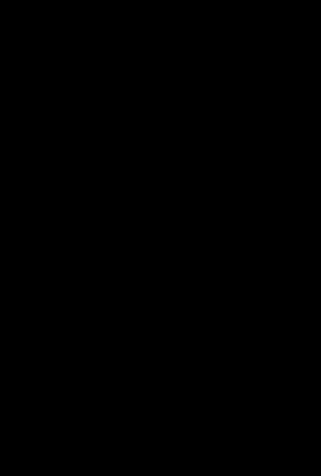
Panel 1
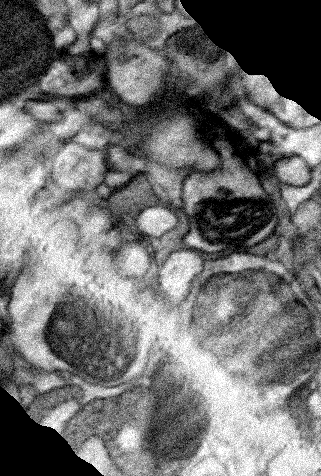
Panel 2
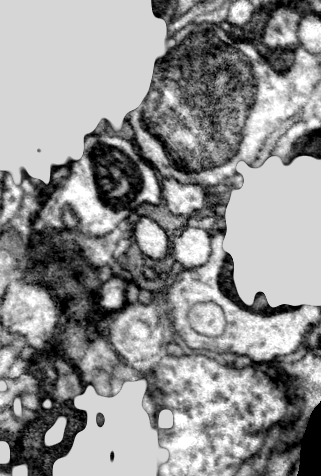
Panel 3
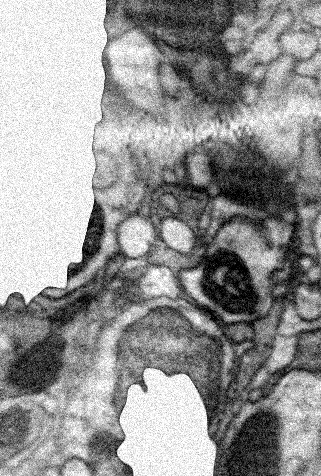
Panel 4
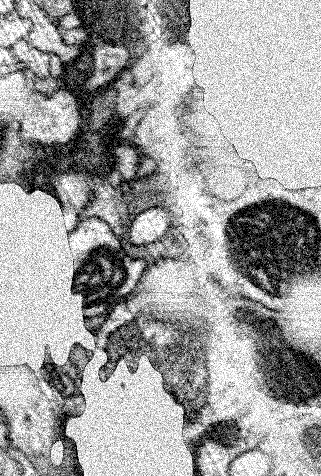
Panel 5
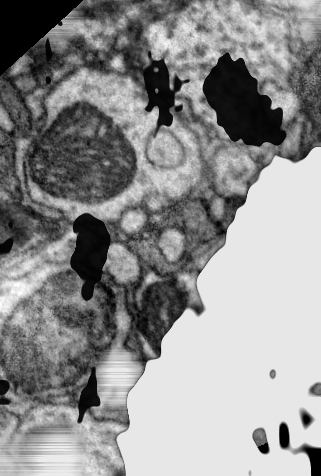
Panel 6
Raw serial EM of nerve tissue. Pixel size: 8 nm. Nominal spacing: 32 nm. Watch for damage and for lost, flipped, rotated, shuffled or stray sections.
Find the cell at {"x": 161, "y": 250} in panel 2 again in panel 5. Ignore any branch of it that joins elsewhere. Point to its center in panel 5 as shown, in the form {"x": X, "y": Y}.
{"x": 162, "y": 250}

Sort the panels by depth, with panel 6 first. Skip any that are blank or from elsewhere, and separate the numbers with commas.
6, 2, 5, 3, 4

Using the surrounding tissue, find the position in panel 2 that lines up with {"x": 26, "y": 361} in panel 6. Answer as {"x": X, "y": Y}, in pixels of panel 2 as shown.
{"x": 287, "y": 354}

